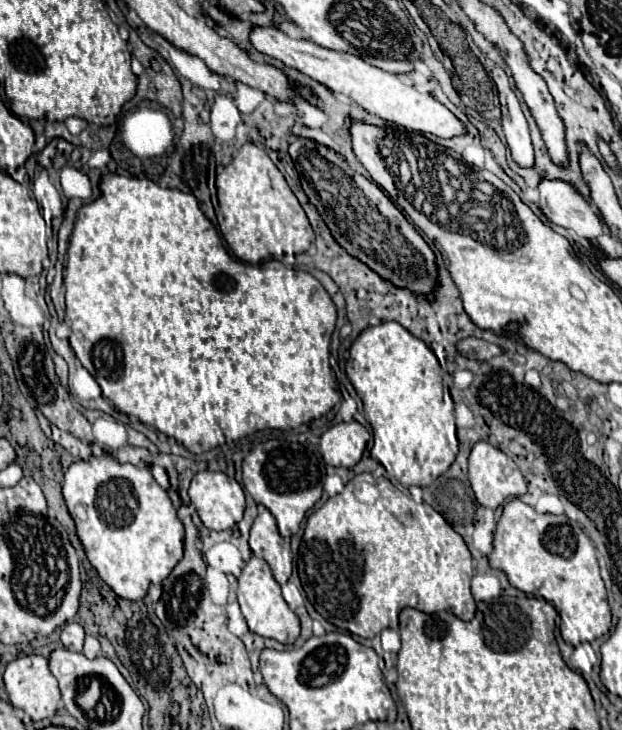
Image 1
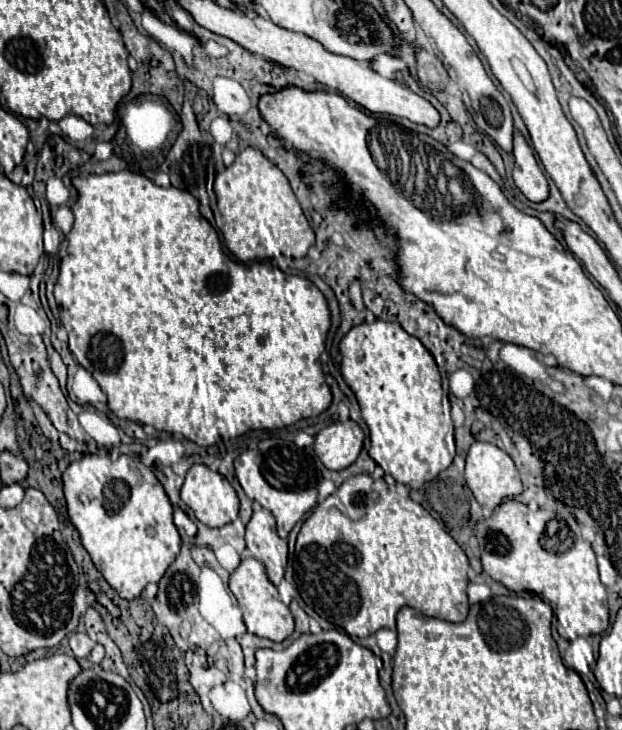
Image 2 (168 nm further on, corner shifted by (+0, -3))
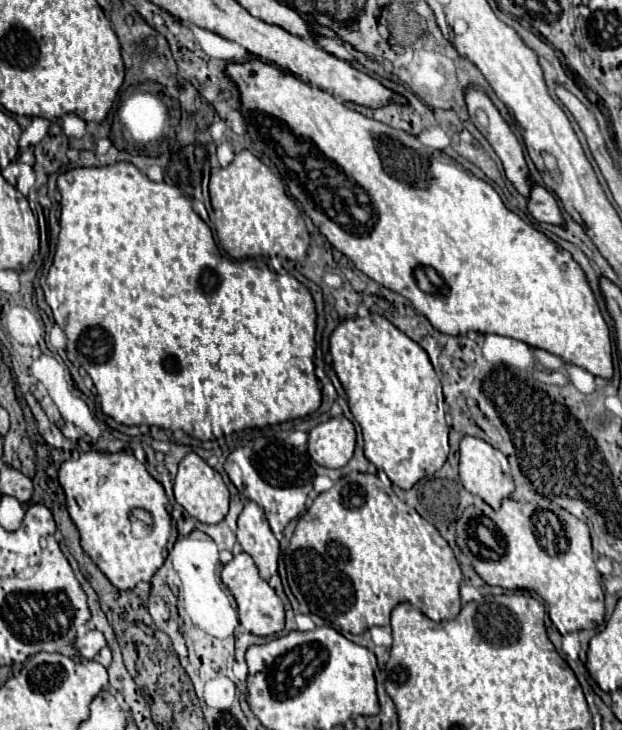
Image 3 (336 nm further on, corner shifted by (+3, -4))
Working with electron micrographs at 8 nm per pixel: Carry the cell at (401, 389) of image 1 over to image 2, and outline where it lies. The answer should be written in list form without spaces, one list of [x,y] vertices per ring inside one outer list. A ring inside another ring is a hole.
[[[383,320],[353,326],[351,332],[341,340],[339,348],[343,356],[341,374],[357,396],[361,416],[369,428],[369,456],[385,470],[385,474],[391,474],[399,484],[409,488],[421,488],[427,480],[433,480],[439,472],[451,466],[456,455],[451,405],[442,389],[441,374],[429,350],[417,338],[409,336],[397,322]]]

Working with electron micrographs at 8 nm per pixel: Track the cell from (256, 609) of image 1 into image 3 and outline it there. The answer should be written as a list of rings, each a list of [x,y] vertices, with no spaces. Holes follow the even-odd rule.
[[[238,553],[232,557],[232,561],[228,561],[222,567],[222,583],[230,589],[230,593],[234,595],[236,603],[238,603],[238,617],[240,617],[240,625],[254,635],[260,637],[270,637],[278,631],[284,629],[284,607],[282,607],[282,599],[276,595],[276,591],[258,575],[258,569],[252,561],[252,557],[248,553]]]

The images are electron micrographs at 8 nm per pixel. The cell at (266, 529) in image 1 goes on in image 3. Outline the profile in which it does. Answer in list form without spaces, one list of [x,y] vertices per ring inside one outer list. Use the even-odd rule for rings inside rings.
[[[252,501],[244,505],[244,511],[240,513],[240,519],[238,519],[236,535],[242,551],[246,551],[254,559],[262,579],[270,579],[272,573],[276,573],[278,569],[280,547],[268,527],[264,509],[260,505]]]

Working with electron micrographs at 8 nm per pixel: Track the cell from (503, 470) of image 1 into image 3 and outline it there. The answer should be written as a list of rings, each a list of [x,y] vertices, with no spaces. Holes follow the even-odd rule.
[[[464,435],[460,441],[460,481],[466,491],[484,499],[492,509],[498,509],[500,501],[514,491],[514,481],[506,457],[484,439],[470,435]]]

